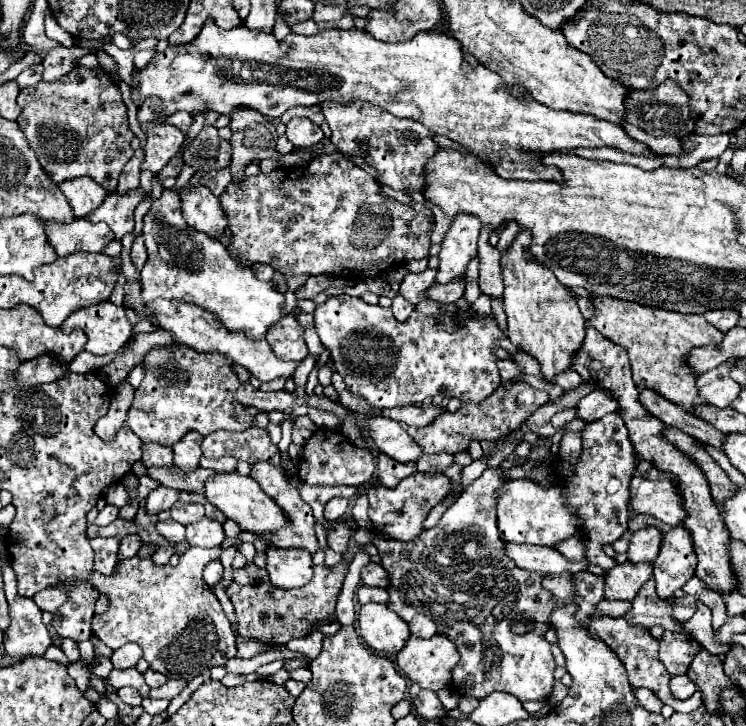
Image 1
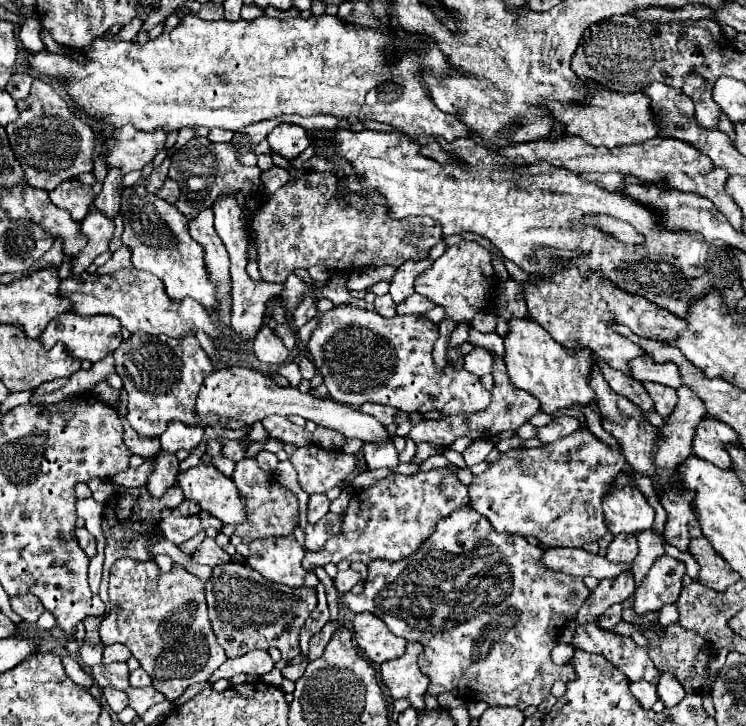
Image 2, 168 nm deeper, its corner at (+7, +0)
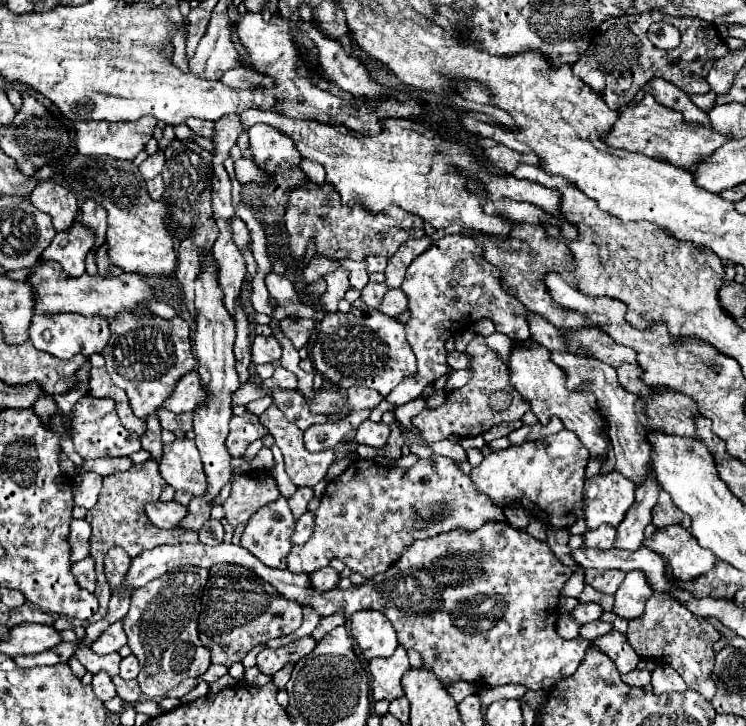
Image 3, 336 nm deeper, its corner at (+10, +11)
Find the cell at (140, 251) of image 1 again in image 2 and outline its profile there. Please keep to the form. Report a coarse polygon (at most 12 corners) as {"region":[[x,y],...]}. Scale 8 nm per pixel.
{"region":[[119,248],[109,262],[97,268],[99,274],[111,274],[119,268],[131,268],[129,248]]}

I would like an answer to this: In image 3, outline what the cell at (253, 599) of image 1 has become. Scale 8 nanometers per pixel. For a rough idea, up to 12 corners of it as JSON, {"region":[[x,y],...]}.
{"region":[[242,565],[210,569],[198,629],[212,663],[294,633],[302,605]]}

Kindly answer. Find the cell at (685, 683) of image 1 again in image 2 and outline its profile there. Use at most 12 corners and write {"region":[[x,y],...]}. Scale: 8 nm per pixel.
{"region":[[665,672],[657,682],[665,708],[677,706],[685,690],[673,674]]}

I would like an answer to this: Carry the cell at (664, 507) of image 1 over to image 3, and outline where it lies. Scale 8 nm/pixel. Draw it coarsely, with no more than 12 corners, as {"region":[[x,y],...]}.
{"region":[[618,471],[586,481],[586,523],[620,525],[636,485]]}

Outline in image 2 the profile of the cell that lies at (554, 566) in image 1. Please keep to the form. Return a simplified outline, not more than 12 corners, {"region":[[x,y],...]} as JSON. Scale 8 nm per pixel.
{"region":[[549,548],[543,564],[553,572],[619,576],[631,564],[613,564],[583,548]]}

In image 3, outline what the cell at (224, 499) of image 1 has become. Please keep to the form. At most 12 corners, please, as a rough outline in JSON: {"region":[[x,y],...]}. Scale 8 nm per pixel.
{"region":[[194,441],[164,445],[160,473],[178,491],[208,493]]}

